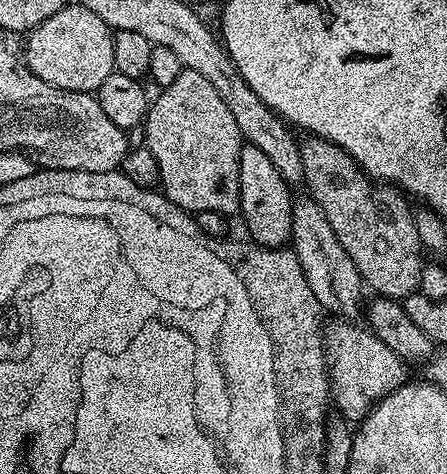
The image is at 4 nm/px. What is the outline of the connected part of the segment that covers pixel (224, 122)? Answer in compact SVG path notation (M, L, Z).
M184 69L171 85L160 88L159 94L161 96L158 99L156 96L150 102L149 113L145 116L143 143L159 165L159 187L165 198L179 205L182 211L210 211L226 217L236 216L241 210L239 157L243 140L239 125L235 125L235 117L231 117L231 109L227 109L227 101L223 101L223 97L215 93L215 85L211 85L211 81L203 77L203 73Z

